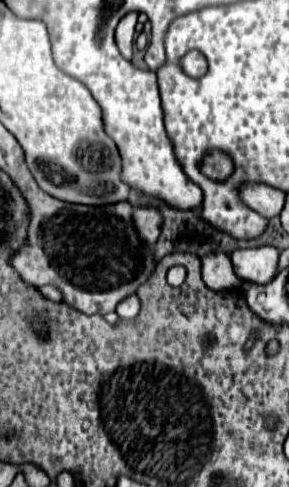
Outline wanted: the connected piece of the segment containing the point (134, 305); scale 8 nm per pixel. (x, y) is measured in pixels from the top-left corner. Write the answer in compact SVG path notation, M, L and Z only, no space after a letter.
M132 294L130 298L124 298L124 300L118 304L118 310L116 310L116 314L118 314L120 318L126 318L126 320L136 318L138 312L140 312L140 300L138 300L136 294Z

